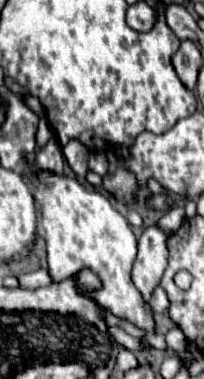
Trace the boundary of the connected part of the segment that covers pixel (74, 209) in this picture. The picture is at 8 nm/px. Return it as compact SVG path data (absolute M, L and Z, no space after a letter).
M33 169L27 171L25 177L33 185L33 195L41 213L41 227L45 229L47 241L47 265L53 283L75 277L81 269L91 269L99 277L101 289L87 291L85 295L89 299L93 299L101 309L131 321L145 333L155 331L153 311L131 281L131 265L137 255L137 239L127 219L111 207L107 197L85 189L75 179L59 177L53 173L37 173Z

